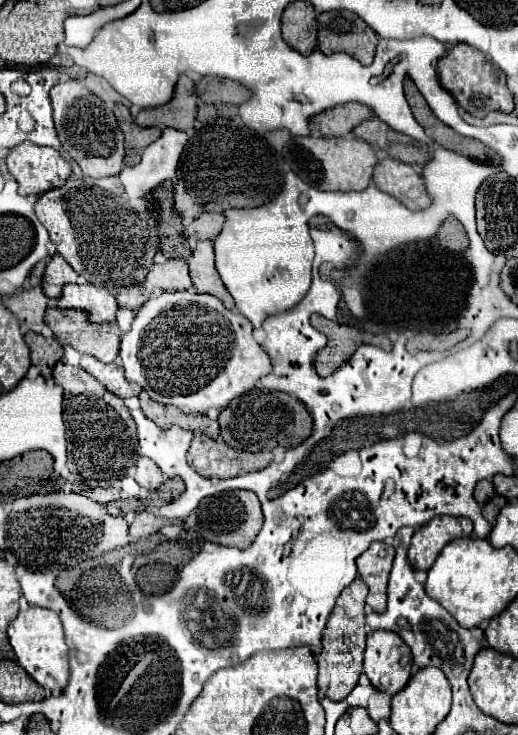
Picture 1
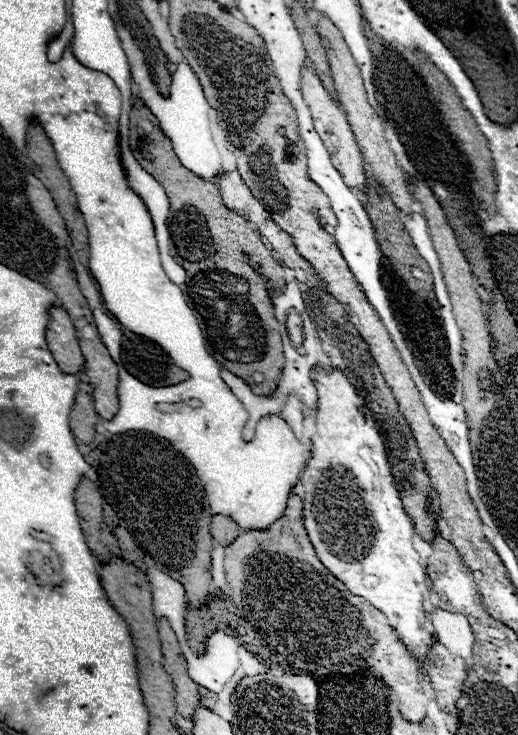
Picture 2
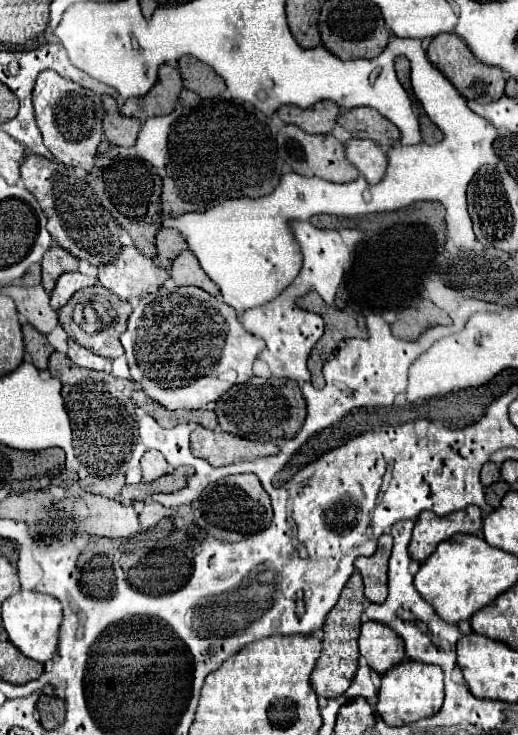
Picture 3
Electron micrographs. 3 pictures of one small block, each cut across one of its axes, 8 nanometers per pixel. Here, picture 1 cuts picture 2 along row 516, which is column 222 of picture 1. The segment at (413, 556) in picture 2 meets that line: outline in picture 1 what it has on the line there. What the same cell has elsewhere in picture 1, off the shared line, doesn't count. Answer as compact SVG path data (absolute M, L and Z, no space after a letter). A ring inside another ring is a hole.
M164 292L160 296L154 296L150 298L138 312L136 320L132 322L132 328L122 336L122 344L120 344L120 358L124 362L124 370L126 370L126 380L130 382L136 382L138 386L142 386L148 396L154 400L154 402L160 402L160 404L172 404L184 412L192 412L192 414L206 414L208 408L226 408L234 398L246 394L248 390L254 388L256 380L262 378L264 374L270 374L272 372L272 364L270 364L270 358L268 354L264 352L264 348L252 338L252 324L240 314L240 312L232 312L228 310L218 298L210 296L210 294L198 294L198 292Z

